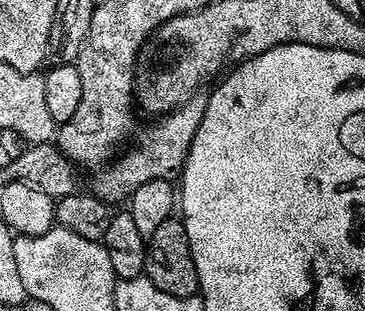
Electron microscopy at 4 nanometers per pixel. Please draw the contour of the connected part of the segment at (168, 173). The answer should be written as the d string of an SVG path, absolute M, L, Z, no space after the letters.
M195 95L180 109L166 113L160 118L158 125L153 125L137 141L137 146L130 153L125 153L110 169L105 169L93 181L92 192L102 201L124 202L135 187L143 187L151 179L169 179L180 174L181 167L187 159L187 151L191 147L191 139L195 139L195 131L199 131L199 123L203 119L206 98Z

